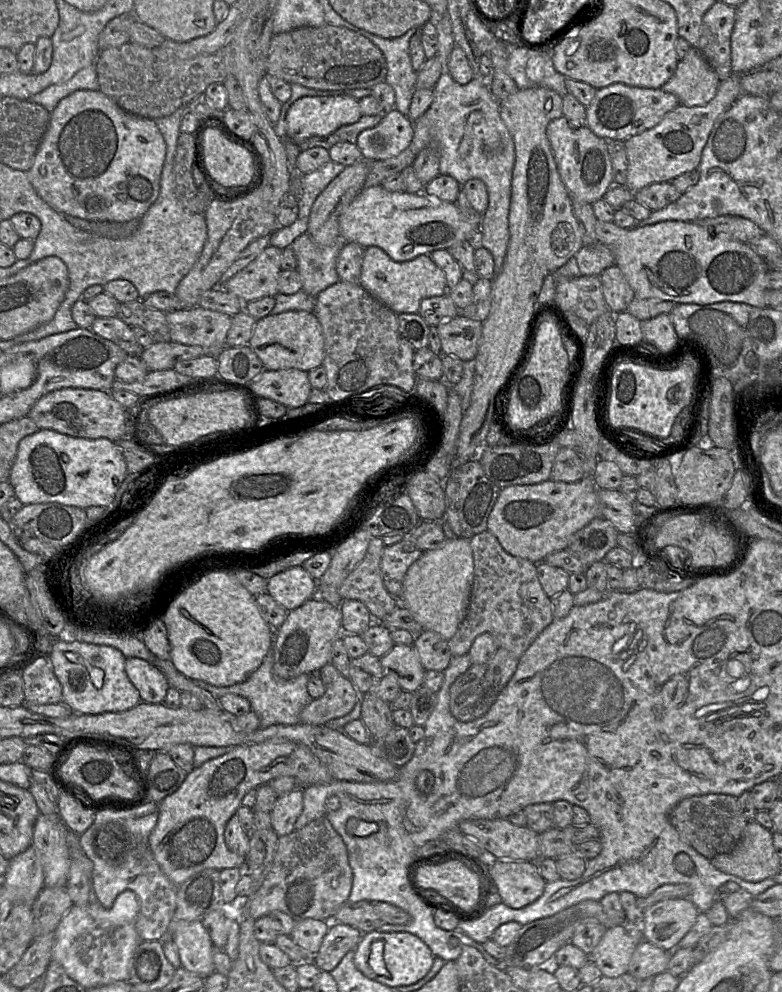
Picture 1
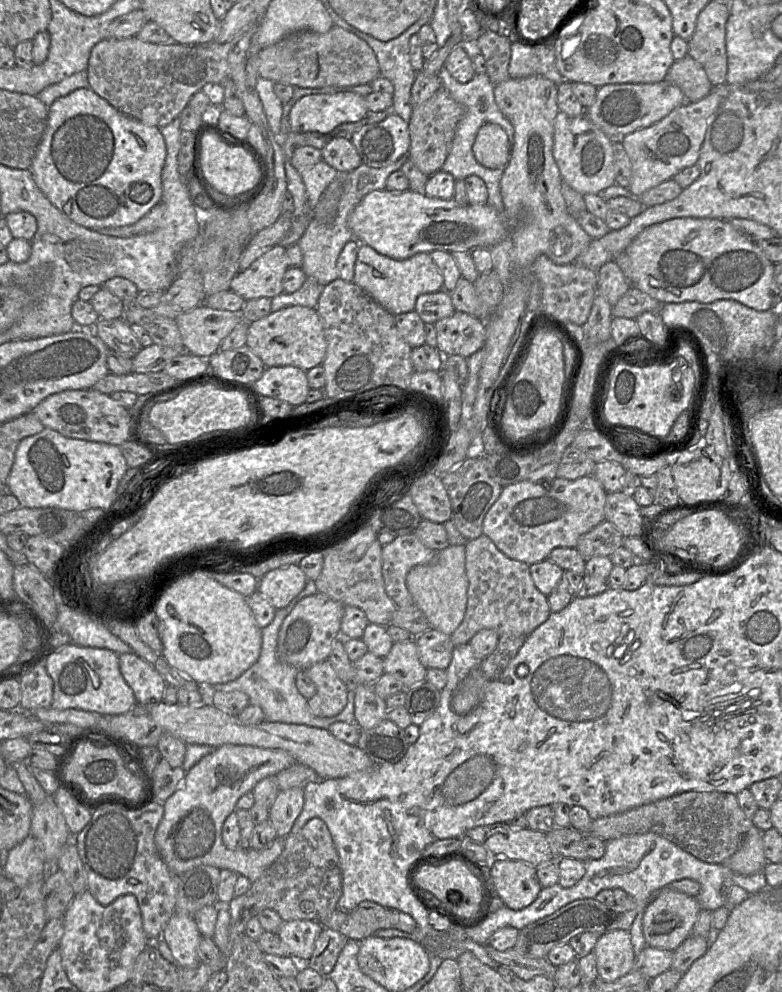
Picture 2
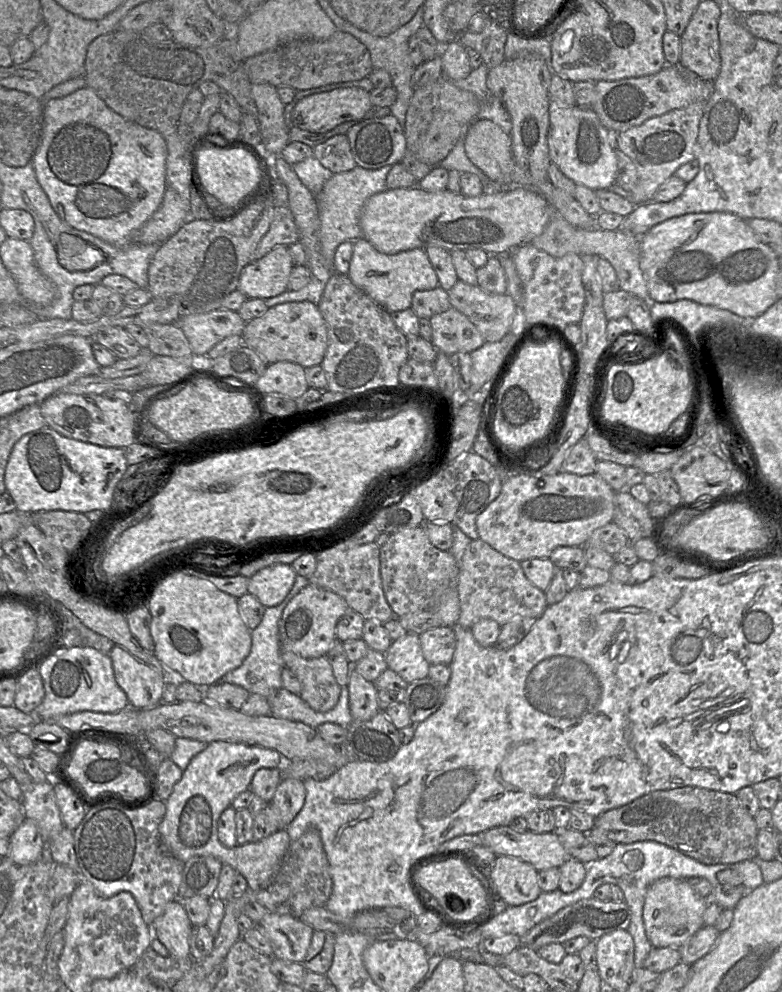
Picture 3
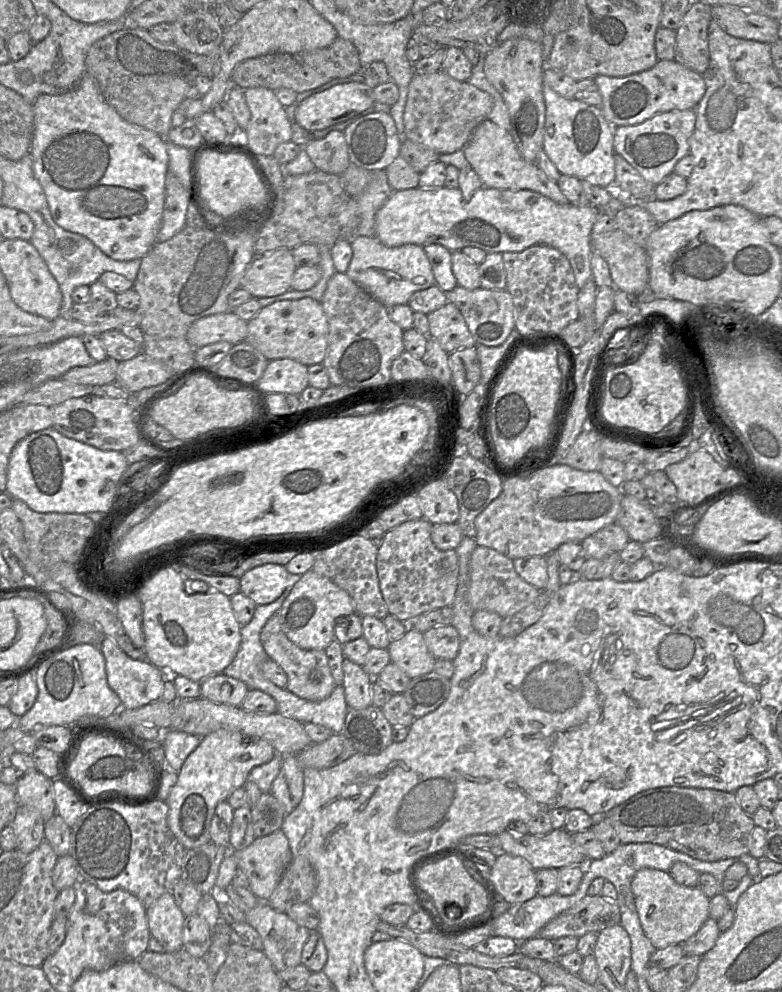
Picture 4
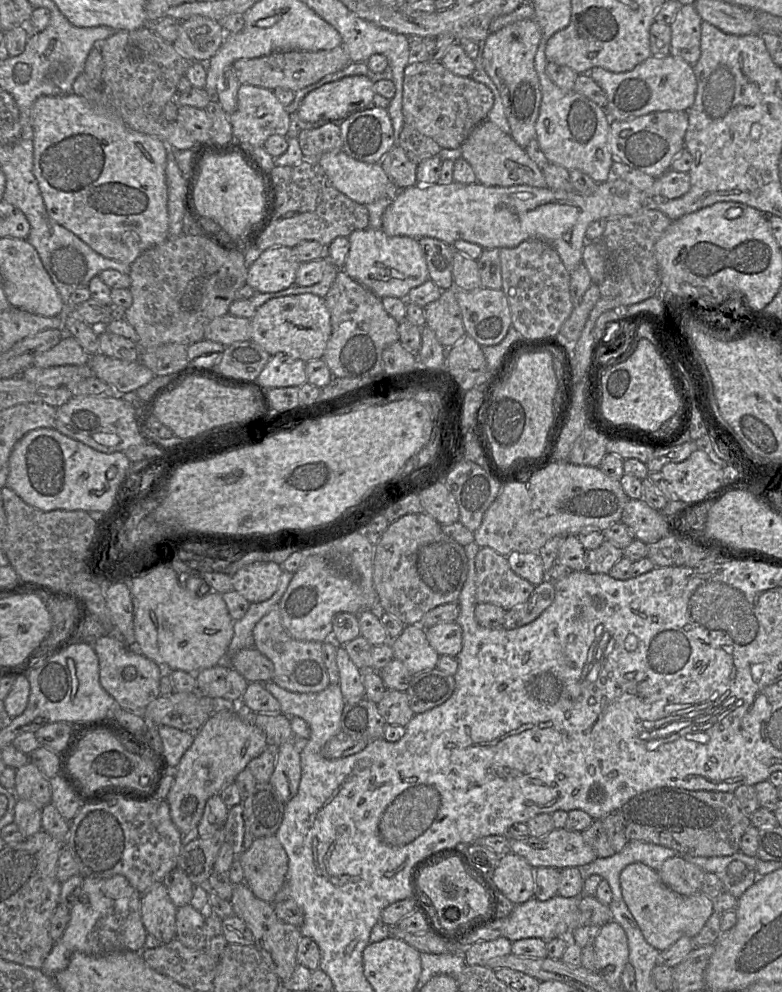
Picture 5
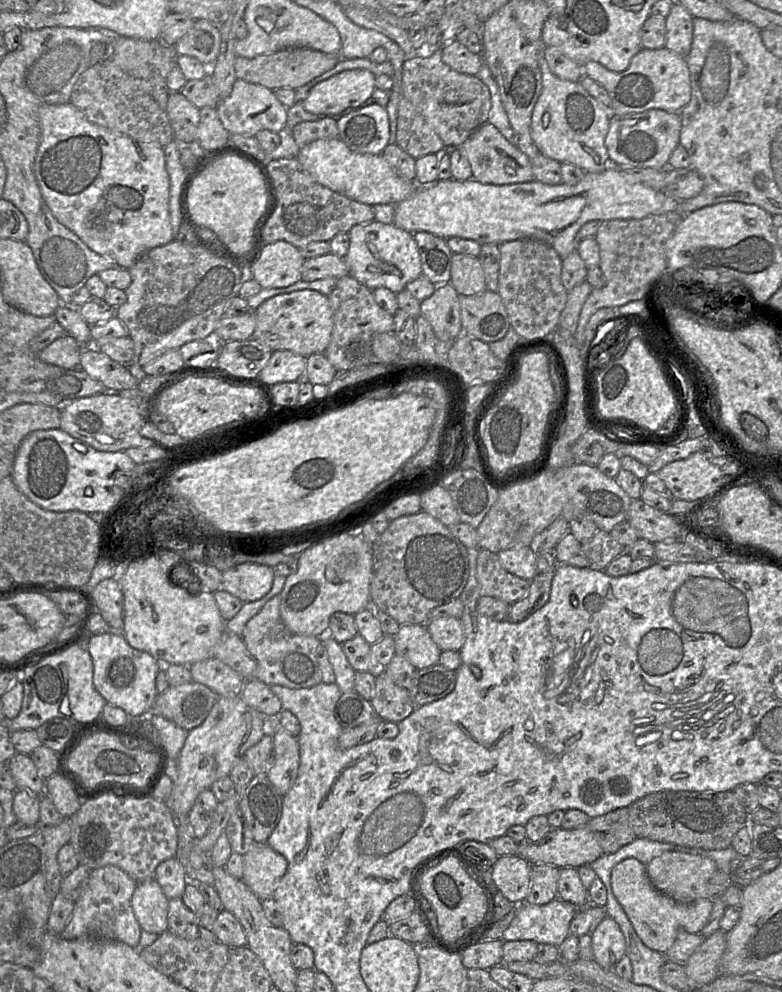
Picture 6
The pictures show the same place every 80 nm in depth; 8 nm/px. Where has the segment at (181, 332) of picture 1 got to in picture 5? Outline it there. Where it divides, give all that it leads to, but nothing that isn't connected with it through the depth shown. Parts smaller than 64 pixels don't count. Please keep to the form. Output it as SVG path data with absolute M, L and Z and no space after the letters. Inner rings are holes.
M225 314L213 319L205 328L204 339L229 346L237 341L251 340L251 323L248 318Z

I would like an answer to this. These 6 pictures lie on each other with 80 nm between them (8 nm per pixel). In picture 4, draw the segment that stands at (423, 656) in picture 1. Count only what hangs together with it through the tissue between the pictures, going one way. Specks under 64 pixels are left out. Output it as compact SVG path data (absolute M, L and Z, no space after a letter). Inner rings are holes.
M439 625L423 633L429 652L436 659L453 661L460 648L460 636L452 625Z

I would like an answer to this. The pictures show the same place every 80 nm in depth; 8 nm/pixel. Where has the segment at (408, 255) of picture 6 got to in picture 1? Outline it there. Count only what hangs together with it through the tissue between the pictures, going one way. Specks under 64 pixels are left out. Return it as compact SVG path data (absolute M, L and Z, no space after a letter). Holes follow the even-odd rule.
M376 246L365 248L360 285L396 314L418 313L423 299L447 293L445 274L434 263L430 255L423 254L410 261L395 262Z

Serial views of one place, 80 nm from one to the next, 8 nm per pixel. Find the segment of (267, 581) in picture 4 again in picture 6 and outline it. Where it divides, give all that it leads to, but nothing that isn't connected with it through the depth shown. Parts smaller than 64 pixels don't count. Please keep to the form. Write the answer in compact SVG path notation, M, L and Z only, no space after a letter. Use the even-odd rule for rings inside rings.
M245 562L222 571L222 589L243 603L264 597L272 588L275 569L271 566Z

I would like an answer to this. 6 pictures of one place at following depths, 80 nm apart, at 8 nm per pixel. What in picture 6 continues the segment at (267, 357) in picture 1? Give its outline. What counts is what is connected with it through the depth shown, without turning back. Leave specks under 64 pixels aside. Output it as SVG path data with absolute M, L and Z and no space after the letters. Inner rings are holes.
M298 290L273 296L262 302L255 310L256 328L253 337L270 350L289 350L302 356L324 353L332 329L333 312L328 296L316 290Z

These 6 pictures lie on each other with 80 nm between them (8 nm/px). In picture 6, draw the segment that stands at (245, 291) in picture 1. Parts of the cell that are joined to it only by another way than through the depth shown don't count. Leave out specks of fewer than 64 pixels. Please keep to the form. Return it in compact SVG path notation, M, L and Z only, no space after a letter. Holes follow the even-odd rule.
M289 242L269 243L246 266L247 276L257 281L262 288L288 287L302 280L305 259L301 250Z

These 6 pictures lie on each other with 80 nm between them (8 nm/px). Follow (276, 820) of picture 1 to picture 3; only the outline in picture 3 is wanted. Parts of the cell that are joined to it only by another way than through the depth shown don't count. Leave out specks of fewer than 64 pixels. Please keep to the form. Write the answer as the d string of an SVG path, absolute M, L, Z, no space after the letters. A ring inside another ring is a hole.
M283 776L270 802L278 816L279 830L286 829L294 820L304 805L305 796L302 780Z

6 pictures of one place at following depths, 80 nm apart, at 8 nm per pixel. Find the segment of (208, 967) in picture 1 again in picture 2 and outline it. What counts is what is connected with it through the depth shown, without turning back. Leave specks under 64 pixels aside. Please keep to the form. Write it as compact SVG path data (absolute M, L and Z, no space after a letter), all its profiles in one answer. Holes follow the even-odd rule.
M175 912L167 922L161 938L169 946L179 967L195 968L201 963L197 952L202 935L193 916Z

